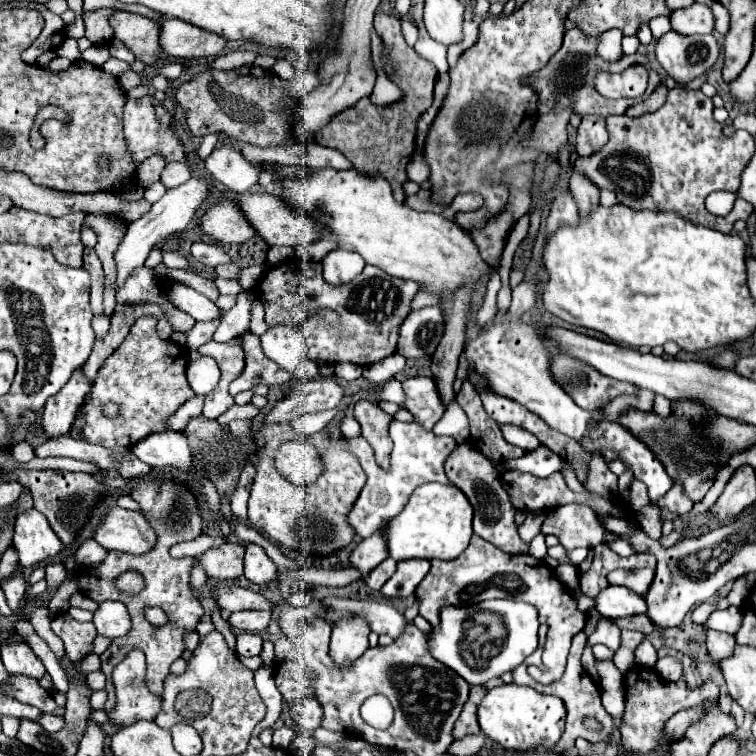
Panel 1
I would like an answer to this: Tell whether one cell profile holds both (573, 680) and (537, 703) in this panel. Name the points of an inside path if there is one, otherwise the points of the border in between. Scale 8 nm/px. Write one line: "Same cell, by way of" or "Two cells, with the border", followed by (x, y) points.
Two cells, with the border (514, 682), (516, 685), (532, 687), (538, 693), (555, 695), (564, 702), (567, 711), (565, 731), (553, 751)

